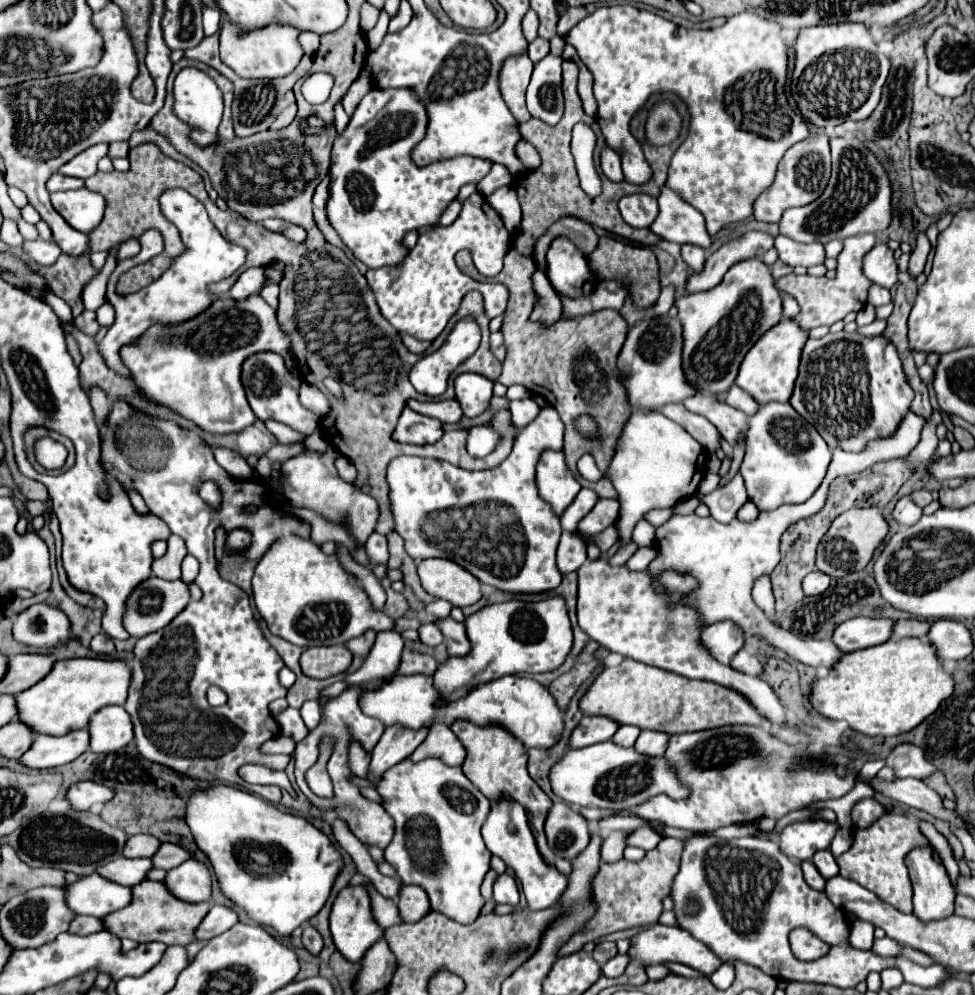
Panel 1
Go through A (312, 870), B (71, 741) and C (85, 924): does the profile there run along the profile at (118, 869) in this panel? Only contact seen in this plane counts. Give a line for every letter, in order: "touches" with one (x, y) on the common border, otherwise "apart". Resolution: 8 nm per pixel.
A: apart
B: apart
C: apart

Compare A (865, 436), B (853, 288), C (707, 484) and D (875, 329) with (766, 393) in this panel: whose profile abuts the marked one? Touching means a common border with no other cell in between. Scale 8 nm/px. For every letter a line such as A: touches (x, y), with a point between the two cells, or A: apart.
A: touches (798, 367)
B: touches (801, 325)
C: apart
D: apart

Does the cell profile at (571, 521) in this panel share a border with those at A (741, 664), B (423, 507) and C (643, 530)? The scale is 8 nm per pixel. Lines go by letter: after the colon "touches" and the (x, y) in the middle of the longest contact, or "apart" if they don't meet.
A: apart
B: touches (560, 523)
C: apart

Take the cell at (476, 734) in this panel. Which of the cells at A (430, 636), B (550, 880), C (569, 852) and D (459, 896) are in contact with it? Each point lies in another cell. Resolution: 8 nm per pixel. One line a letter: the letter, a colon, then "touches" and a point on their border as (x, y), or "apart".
A: apart
B: touches (528, 824)
C: touches (545, 834)
D: touches (475, 786)

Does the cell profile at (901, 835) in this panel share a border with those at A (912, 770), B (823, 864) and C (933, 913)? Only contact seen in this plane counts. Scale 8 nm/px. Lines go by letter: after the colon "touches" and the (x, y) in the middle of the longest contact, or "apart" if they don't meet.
A: apart
B: touches (837, 865)
C: touches (909, 873)

